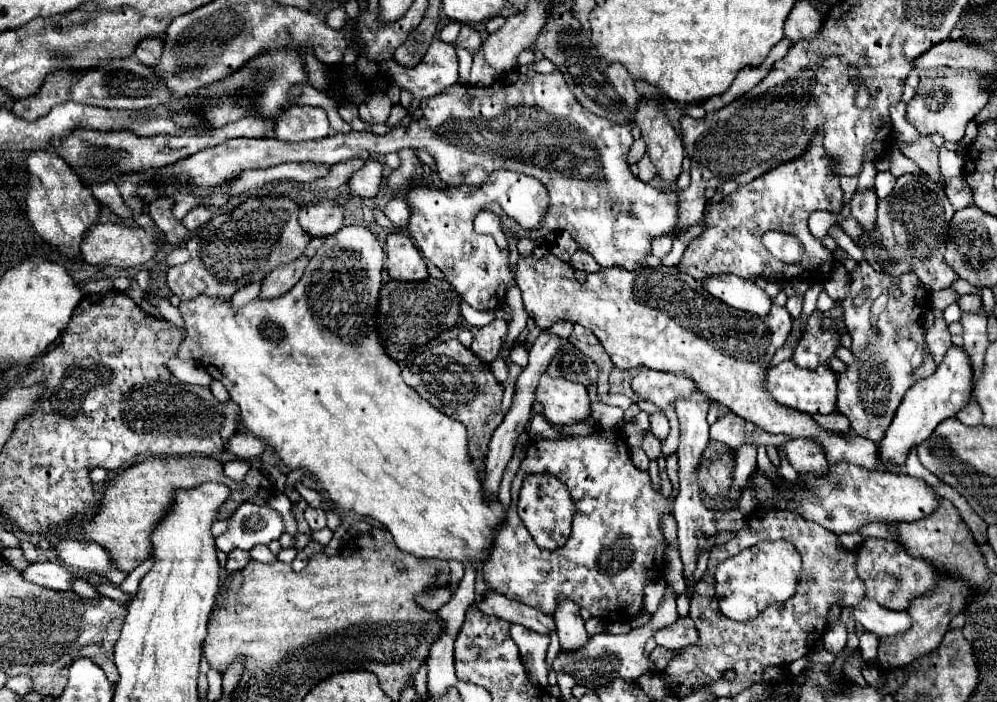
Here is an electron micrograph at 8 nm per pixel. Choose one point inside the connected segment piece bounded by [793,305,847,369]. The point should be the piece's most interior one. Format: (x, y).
(818, 343)

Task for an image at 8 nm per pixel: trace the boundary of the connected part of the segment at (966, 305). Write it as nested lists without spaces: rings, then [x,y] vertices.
[[[961,295],[957,305],[961,307],[961,313],[977,313],[981,307],[981,297],[979,295]]]

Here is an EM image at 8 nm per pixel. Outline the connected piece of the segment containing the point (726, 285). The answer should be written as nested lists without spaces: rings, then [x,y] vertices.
[[[731,273],[709,277],[705,281],[705,289],[717,299],[721,299],[723,303],[727,303],[729,307],[735,307],[753,315],[765,317],[771,307],[771,299],[761,287]]]

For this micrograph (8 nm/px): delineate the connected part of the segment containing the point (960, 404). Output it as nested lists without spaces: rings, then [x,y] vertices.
[[[953,345],[947,351],[943,363],[937,367],[937,371],[931,377],[917,381],[905,393],[905,399],[901,401],[901,407],[897,409],[893,423],[887,427],[885,437],[877,445],[881,463],[889,471],[899,471],[891,467],[903,467],[907,459],[907,451],[913,447],[919,447],[941,421],[955,417],[969,403],[969,395],[971,395],[971,363],[965,351]]]

